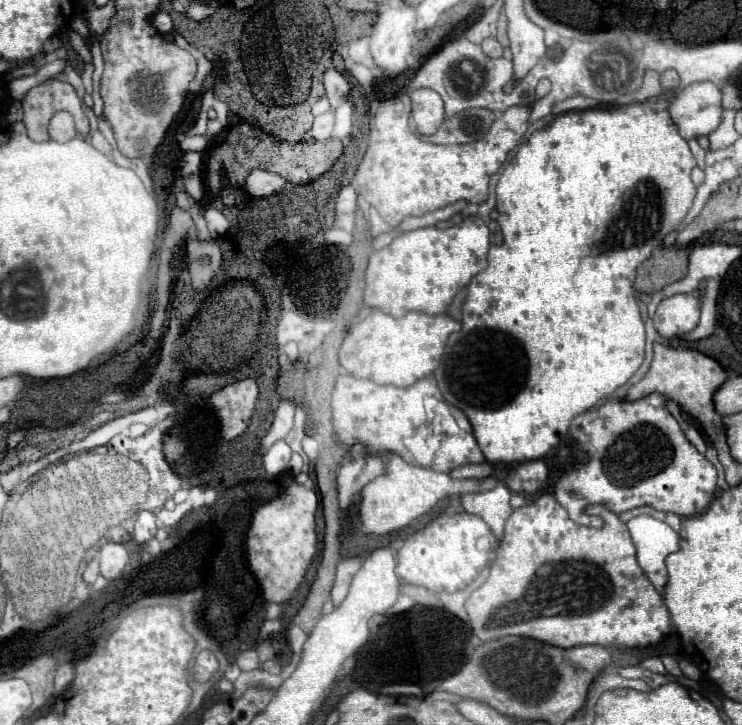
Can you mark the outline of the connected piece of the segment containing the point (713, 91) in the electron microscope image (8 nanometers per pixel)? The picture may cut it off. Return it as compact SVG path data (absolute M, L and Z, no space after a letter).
M697 82L685 86L669 106L681 136L709 136L721 124L721 90L713 82Z

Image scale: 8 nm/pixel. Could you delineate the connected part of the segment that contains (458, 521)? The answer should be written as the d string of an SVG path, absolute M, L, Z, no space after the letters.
M459 512L453 516L439 516L431 524L427 524L423 530L415 532L397 552L397 576L413 586L423 586L433 592L455 592L467 588L483 568L491 566L497 554L499 540L491 532L491 528L475 514Z

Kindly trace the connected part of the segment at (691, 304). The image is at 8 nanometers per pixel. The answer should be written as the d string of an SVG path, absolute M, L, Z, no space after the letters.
M677 294L663 298L653 316L655 330L663 338L691 332L699 322L699 300L693 294Z

